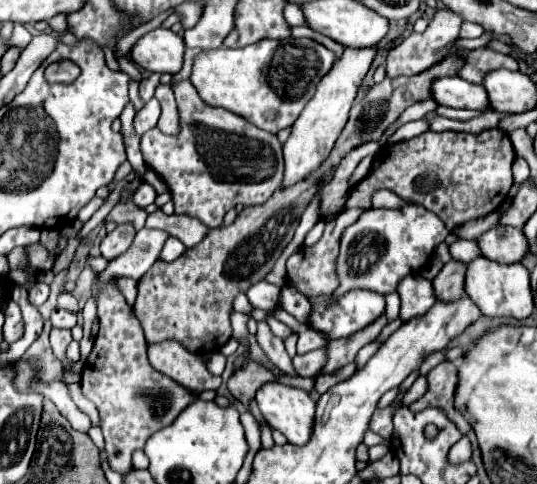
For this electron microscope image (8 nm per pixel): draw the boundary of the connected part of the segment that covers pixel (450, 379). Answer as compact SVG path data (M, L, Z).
M443 362L437 368L433 368L427 376L429 390L423 398L413 402L409 406L411 412L421 412L425 408L443 408L449 418L457 424L457 428L467 434L471 430L471 424L463 418L459 410L455 410L455 386L457 386L457 366L453 362Z

